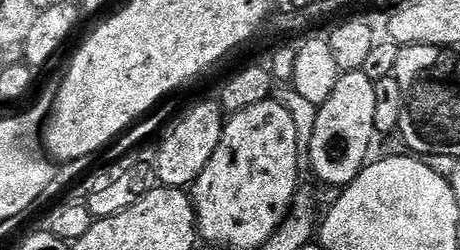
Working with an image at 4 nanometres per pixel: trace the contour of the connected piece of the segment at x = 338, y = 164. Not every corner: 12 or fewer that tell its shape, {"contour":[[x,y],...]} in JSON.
{"contour":[[340,73],[314,111],[311,170],[342,188],[377,138],[377,88]]}

